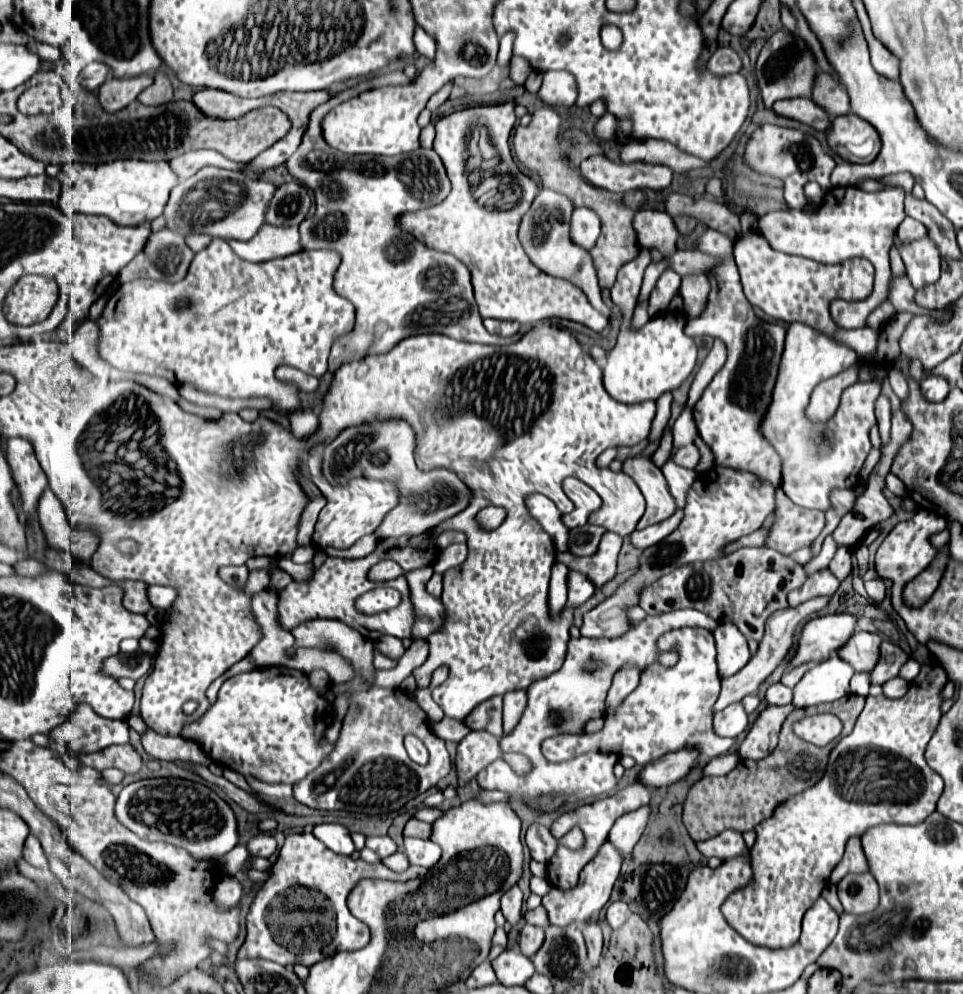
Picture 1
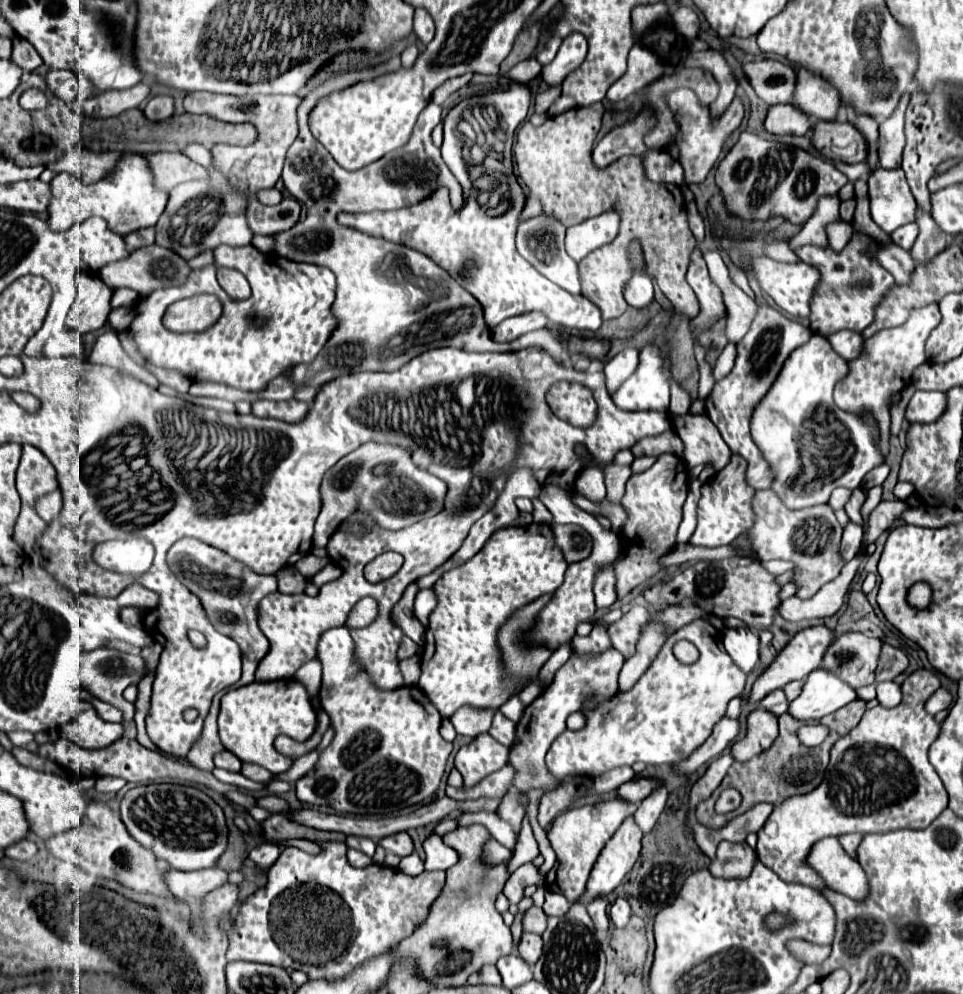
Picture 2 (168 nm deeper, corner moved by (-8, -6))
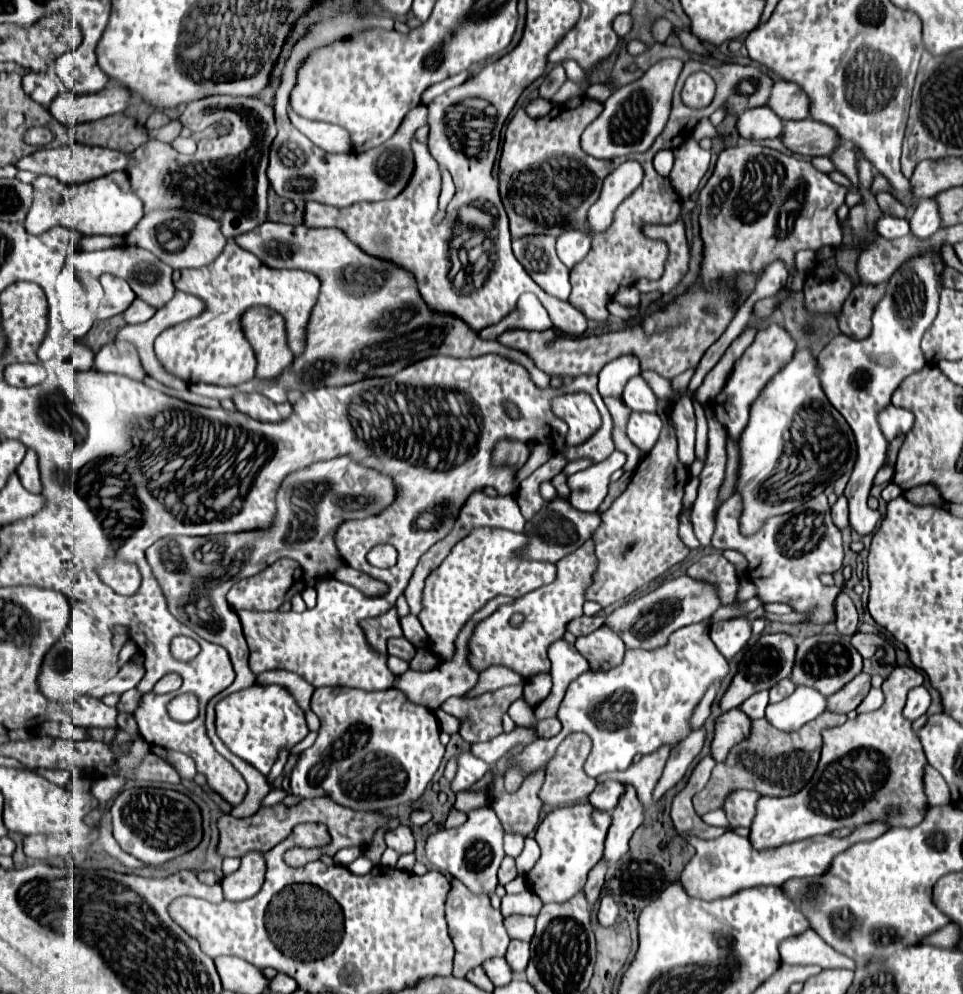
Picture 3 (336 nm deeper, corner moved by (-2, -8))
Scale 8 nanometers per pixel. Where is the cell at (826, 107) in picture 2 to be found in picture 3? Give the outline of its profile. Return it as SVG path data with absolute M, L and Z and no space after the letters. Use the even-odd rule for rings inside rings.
M778 80L772 86L770 98L768 98L768 108L784 118L784 120L804 120L808 118L808 98L806 94L792 82Z

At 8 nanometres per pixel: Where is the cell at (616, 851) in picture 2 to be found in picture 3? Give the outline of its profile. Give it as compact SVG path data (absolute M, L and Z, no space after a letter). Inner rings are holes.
M624 784L624 794L618 806L612 810L612 824L606 836L604 860L616 862L622 858L622 854L628 852L628 840L634 834L634 830L642 824L642 818L644 806L640 804L636 790L630 784Z

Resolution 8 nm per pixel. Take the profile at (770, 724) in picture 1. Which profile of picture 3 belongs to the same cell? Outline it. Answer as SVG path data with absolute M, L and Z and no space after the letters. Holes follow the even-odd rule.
M740 708L724 712L716 720L716 726L714 726L714 740L712 740L712 746L710 746L712 758L716 762L724 762L728 750L736 742L742 742L744 738L748 738L750 724L752 724L752 720Z

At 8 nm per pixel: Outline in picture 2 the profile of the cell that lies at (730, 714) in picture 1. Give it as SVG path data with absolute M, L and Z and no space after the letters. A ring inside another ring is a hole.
M722 718L714 726L710 740L706 740L706 744L702 744L702 748L698 748L698 752L694 752L694 756L690 756L690 760L686 760L686 764L682 764L682 768L678 770L684 774L696 772L702 764L720 756L728 746L732 746L738 740L738 736L740 736L740 722L732 718Z

